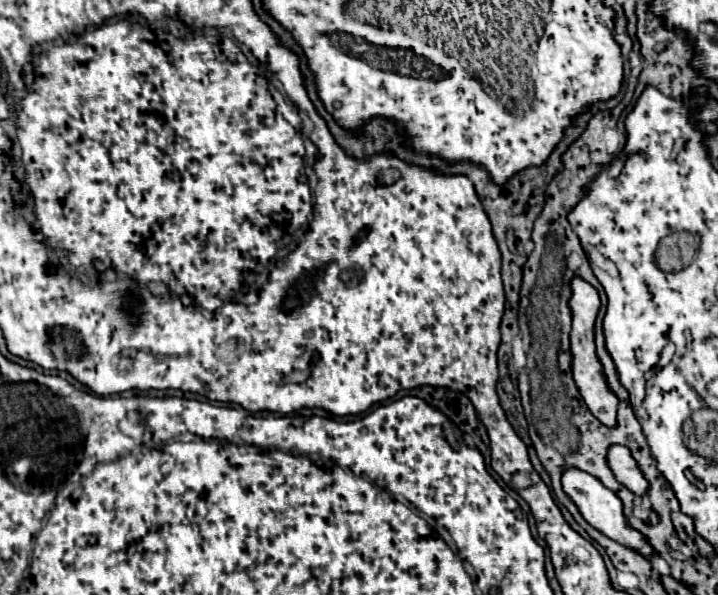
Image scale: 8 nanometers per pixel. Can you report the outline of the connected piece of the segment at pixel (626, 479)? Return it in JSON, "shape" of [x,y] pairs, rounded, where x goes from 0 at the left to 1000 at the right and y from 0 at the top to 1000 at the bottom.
{"shape":[[[852,748],[844,758],[844,775],[847,775],[847,782],[850,782],[858,808],[864,808],[866,815],[872,815],[886,832],[897,832],[903,812],[900,812],[897,798],[891,795],[886,775],[880,771],[877,758],[869,748]]]}

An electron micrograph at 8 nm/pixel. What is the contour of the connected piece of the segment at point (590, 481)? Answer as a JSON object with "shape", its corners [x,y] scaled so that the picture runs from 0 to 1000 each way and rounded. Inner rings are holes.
{"shape":[[[799,785],[786,788],[786,792],[783,792],[783,822],[786,822],[786,829],[799,842],[799,849],[805,852],[805,859],[811,862],[811,869],[813,869],[825,886],[830,886],[833,892],[838,892],[844,903],[850,903],[850,906],[855,906],[855,909],[861,909],[861,913],[866,913],[866,916],[872,916],[872,919],[877,919],[877,923],[883,923],[883,926],[900,933],[903,939],[911,933],[911,926],[908,926],[908,919],[903,916],[903,909],[900,909],[889,892],[883,892],[883,889],[877,889],[877,886],[872,882],[869,862],[866,862],[866,852],[864,852],[864,849],[866,849],[864,839],[861,839],[850,822],[844,822],[830,802],[819,798],[816,792],[799,788]]]}

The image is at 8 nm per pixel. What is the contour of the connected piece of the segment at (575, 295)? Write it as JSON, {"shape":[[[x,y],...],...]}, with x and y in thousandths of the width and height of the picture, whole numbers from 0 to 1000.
{"shape":[[[799,466],[799,472],[794,472],[794,523],[797,523],[797,556],[794,556],[794,590],[797,590],[797,630],[799,640],[805,647],[805,657],[813,671],[813,677],[819,681],[819,687],[825,691],[825,697],[838,708],[847,718],[858,714],[858,684],[861,684],[861,671],[847,657],[844,650],[844,637],[838,630],[838,613],[830,603],[830,583],[827,583],[827,539],[836,519],[836,499],[833,489],[816,476],[808,466]]]}

